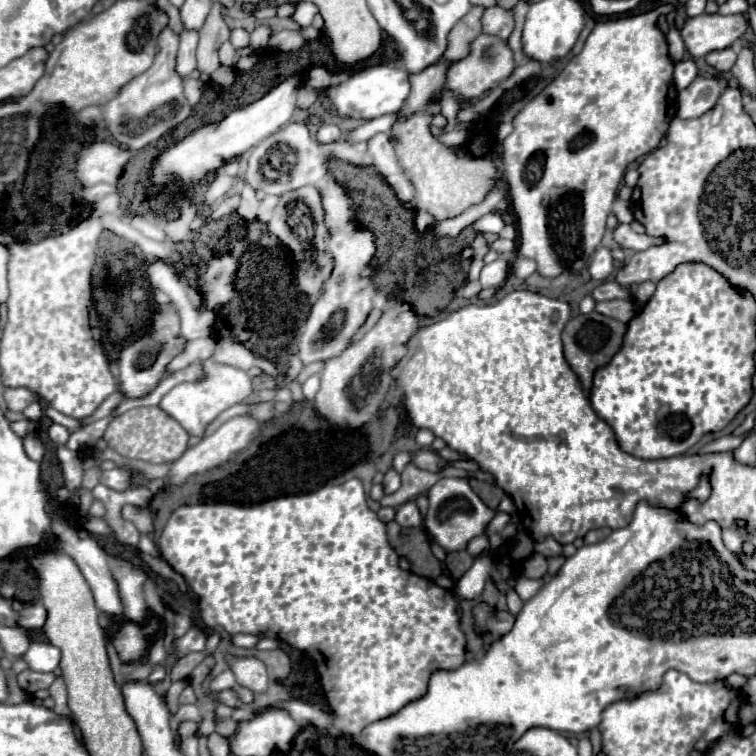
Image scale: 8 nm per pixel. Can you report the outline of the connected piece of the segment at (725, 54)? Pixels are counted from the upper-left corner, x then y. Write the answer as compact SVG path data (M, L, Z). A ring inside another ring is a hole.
M730 46L730 48L714 50L714 52L706 54L704 60L706 60L712 68L716 68L718 72L726 72L726 70L732 68L732 64L734 64L734 60L736 60L736 52L734 52L734 48Z

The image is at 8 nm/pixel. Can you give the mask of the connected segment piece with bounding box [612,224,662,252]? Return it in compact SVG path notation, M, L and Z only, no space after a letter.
M618 224L616 228L614 228L614 240L622 246L622 248L628 248L628 250L644 250L644 248L648 248L648 246L652 246L652 244L660 244L662 240L660 238L652 238L652 236L648 236L648 234L638 234L638 232L634 232L632 228L630 228L630 224Z

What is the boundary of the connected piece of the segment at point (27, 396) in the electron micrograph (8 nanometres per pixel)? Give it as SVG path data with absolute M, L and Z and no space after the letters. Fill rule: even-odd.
M6 388L4 398L6 398L8 408L18 410L18 412L22 412L32 402L40 402L40 396L28 388Z

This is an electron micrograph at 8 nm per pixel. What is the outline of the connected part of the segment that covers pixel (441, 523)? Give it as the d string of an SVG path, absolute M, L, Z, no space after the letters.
M448 476L440 478L430 488L428 500L430 500L430 508L428 508L428 514L424 520L426 530L434 536L434 540L446 552L466 548L468 540L474 536L480 536L484 532L484 526L494 516L494 510L490 510L482 504L482 500L472 492L472 488L468 486L468 482L464 478L448 478Z

